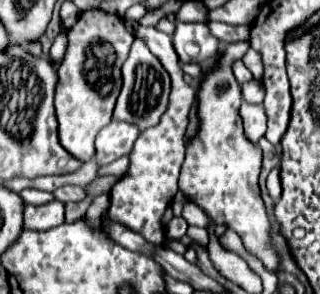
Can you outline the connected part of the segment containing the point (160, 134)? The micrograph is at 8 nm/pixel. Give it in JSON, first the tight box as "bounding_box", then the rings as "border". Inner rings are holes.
{"bounding_box":[107,28,195,246],"border":[[[137,28],[135,36],[147,40],[147,48],[153,50],[153,54],[161,60],[165,70],[171,76],[171,96],[167,112],[161,116],[159,126],[151,126],[141,132],[137,138],[131,156],[129,172],[113,186],[111,190],[111,206],[107,210],[107,216],[111,222],[121,222],[123,226],[131,228],[133,232],[141,234],[149,244],[163,246],[165,244],[165,226],[161,222],[167,206],[171,204],[173,196],[177,194],[177,178],[179,168],[185,156],[185,132],[189,126],[189,112],[195,102],[195,88],[183,82],[183,70],[179,66],[179,58],[173,50],[173,42],[167,34],[159,32],[157,28]]]}

